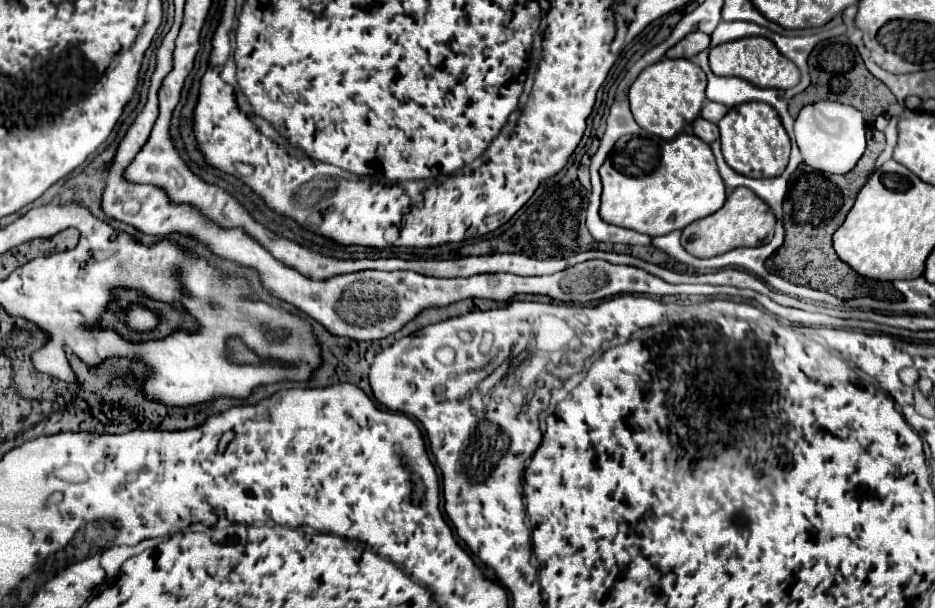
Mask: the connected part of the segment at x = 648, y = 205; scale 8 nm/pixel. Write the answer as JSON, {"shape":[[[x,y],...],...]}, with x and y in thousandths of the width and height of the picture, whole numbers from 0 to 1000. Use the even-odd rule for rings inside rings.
{"shape":[[[728,219],[720,232],[709,232],[696,222],[666,225],[664,232],[658,235],[649,265],[643,271],[641,285],[645,298],[643,360],[647,360],[647,367],[653,367],[653,370],[692,383],[694,390],[713,387],[718,380],[730,377],[737,367],[765,350],[775,334],[775,304],[769,291],[760,242],[752,235],[748,225],[735,222],[735,219]]]}

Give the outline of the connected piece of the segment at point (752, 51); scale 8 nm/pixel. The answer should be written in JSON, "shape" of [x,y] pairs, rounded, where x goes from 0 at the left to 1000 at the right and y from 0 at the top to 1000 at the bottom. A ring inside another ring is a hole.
{"shape":[[[797,61],[767,74],[758,84],[760,117],[773,127],[793,127],[807,143],[827,143],[827,146],[846,146],[855,137],[855,113],[848,100],[837,94],[831,77],[818,61]]]}

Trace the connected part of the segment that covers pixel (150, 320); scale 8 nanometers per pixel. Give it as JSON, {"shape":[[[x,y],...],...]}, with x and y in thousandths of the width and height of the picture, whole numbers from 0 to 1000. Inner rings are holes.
{"shape":[[[142,502],[136,515],[132,515],[132,528],[144,544],[157,544],[168,535],[168,518],[151,502]]]}

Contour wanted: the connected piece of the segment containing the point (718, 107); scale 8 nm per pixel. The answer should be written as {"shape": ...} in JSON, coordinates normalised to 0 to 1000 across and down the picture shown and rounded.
{"shape":[[[756,166],[752,183],[750,183],[750,192],[760,199],[760,202],[769,202],[769,196],[773,196],[773,189],[778,186],[778,176],[771,173],[771,169],[763,169],[763,166]]]}

